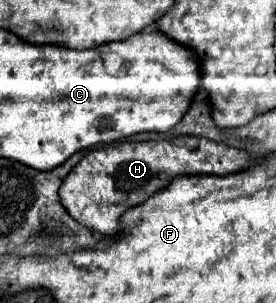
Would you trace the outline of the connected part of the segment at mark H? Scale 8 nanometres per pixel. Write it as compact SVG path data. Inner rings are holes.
M178 136L172 140L150 142L120 142L114 146L88 152L66 174L60 184L58 196L68 214L86 228L94 228L106 236L116 234L120 228L120 216L136 204L148 200L156 190L168 186L174 176L182 174L222 174L244 170L251 164L248 152L216 144L200 136Z

